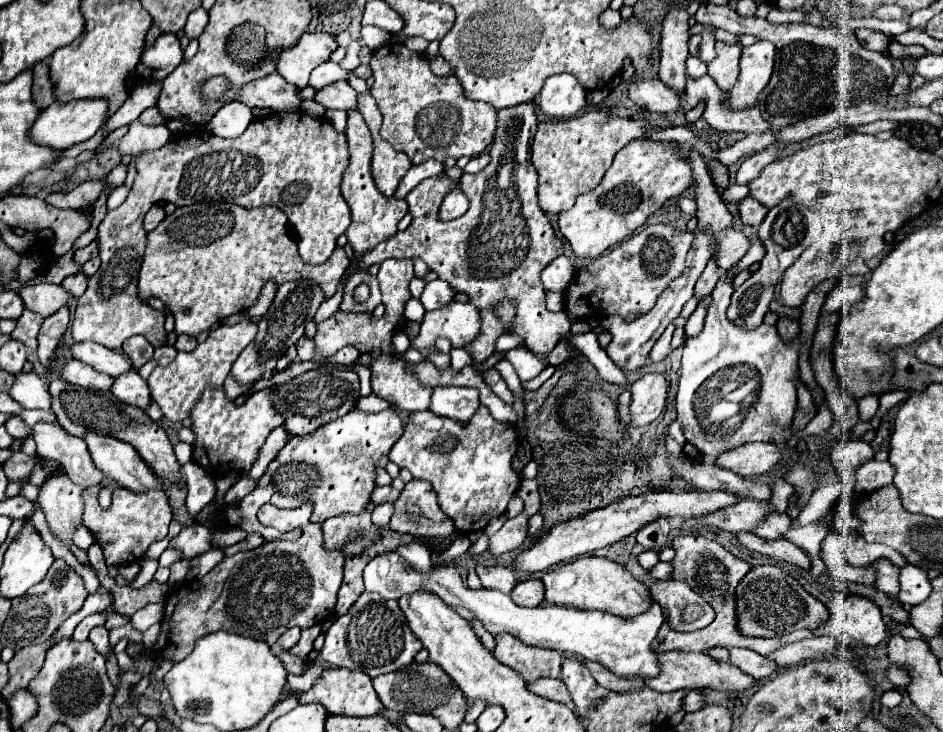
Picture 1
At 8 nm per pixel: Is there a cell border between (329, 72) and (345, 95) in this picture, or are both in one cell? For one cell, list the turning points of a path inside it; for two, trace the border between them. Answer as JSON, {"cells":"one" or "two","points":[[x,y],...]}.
{"cells":"two","points":[[318,90],[320,90],[320,88],[324,88],[324,86],[328,86],[328,84],[332,84],[332,82],[338,82],[338,80],[347,80]]}

